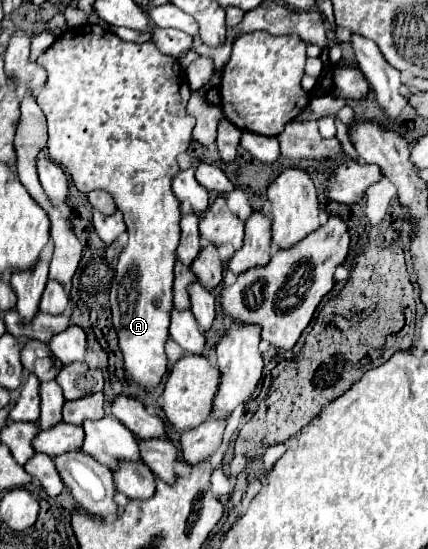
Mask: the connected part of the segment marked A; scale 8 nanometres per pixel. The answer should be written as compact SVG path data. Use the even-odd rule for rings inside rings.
M84 25L84 27L78 27L78 29L76 27L66 29L66 33L62 33L48 47L48 51L38 57L38 63L48 73L46 85L38 93L38 105L40 105L40 109L44 111L44 115L48 119L48 143L46 143L46 147L48 147L50 157L60 167L64 167L66 173L70 173L70 179L72 179L74 187L80 193L88 193L88 191L94 191L94 189L108 191L114 197L116 209L124 215L124 223L126 223L126 229L128 229L128 245L124 247L124 251L118 257L116 277L114 277L112 289L110 289L110 309L112 309L114 327L118 331L118 343L120 343L120 349L122 349L122 355L124 355L124 367L126 367L128 377L132 381L136 381L138 385L142 385L146 389L152 389L152 387L156 387L160 383L162 375L166 373L166 361L168 361L168 357L164 353L164 343L166 343L168 325L170 325L168 315L170 315L170 309L172 309L172 277L174 277L176 247L180 243L180 225L178 225L180 223L180 201L172 193L170 183L172 183L172 177L178 173L178 161L176 159L178 159L180 153L184 153L188 149L190 139L192 139L192 129L194 129L194 123L196 123L196 119L186 113L186 103L190 99L190 87L188 87L186 71L182 69L182 65L180 65L178 59L160 53L152 41L142 43L142 45L138 45L138 43L126 43L118 35L114 35L112 31L102 29L100 25Z

